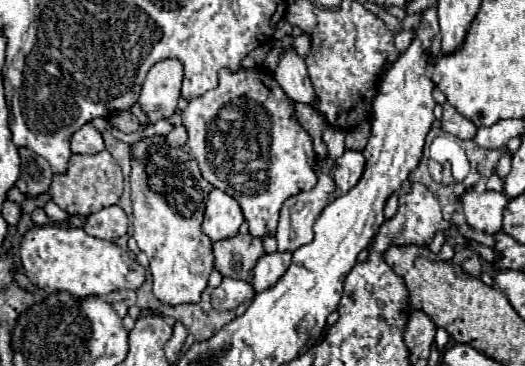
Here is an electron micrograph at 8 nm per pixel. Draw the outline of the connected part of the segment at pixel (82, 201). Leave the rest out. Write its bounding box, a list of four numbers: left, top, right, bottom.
[49,150,123,216]

